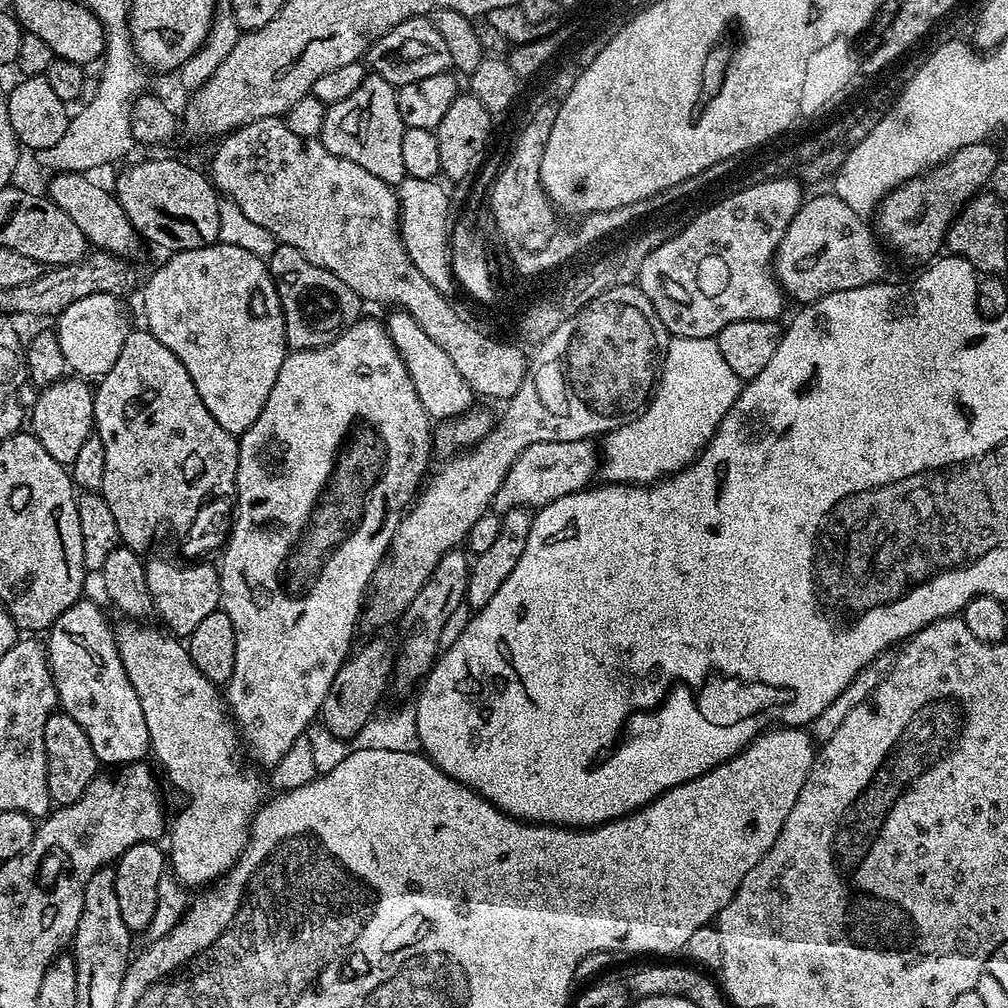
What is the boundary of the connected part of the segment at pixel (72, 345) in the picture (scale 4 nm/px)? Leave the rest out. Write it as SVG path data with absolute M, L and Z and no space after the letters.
M90 294L90 298L78 298L74 306L66 306L66 310L60 313L54 331L73 373L84 378L99 378L108 373L114 362L118 362L118 354L122 354L122 342L126 342L130 331L124 303L118 296Z

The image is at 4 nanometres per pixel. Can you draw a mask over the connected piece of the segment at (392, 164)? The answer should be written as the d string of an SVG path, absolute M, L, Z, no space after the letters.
M368 74L362 86L358 86L350 98L342 98L342 102L329 107L318 139L324 143L326 150L330 150L330 154L346 158L362 166L362 170L370 170L370 174L374 174L374 178L382 178L382 182L399 186L405 177L402 166L404 129L398 114L398 98L393 81L380 74Z

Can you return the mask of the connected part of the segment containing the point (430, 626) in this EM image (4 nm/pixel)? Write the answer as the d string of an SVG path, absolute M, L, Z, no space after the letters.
M467 551L447 552L430 574L429 580L422 586L408 609L400 616L398 627L404 631L404 637L398 640L398 655L394 660L394 676L404 684L415 685L423 681L436 663L442 649L439 644L442 628L450 619L450 614L465 603L468 594L468 566L470 556Z

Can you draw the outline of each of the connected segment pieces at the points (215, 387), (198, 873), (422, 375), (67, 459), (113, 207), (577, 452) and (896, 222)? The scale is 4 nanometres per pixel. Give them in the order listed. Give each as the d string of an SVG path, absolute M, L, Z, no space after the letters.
M222 242L211 244L209 247L200 247L198 250L173 253L168 260L164 268L158 269L149 278L144 288L145 327L185 366L191 381L194 382L195 389L198 390L199 397L202 398L202 402L205 403L210 414L214 415L215 421L228 433L235 436L243 435L243 432L253 424L254 418L262 412L262 407L270 396L271 387L274 386L275 379L278 378L278 371L288 353L284 311L281 308L281 299L278 298L277 287L274 286L273 278L269 274L267 261L248 250Z
M128 618L124 624L116 624L114 631L116 634L116 645L118 646L118 658L122 658L122 666L126 666L126 678L130 678L130 686L134 686L134 694L138 694L138 702L142 702L142 714L146 714L146 730L148 731L148 746L151 755L156 755L155 763L164 767L164 774L169 782L184 795L185 804L181 806L180 813L170 820L170 836L172 832L172 852L170 848L170 858L174 860L173 873L181 884L191 886L191 884L204 884L200 886L208 886L213 882L221 879L236 864L236 859L242 854L242 850L248 845L248 829L252 826L252 819L256 816L256 811L260 809L262 797L260 797L260 780L252 774L245 774L241 770L242 766L238 763L238 750L240 751L240 740L236 735L235 725L231 722L230 713L226 707L225 697L222 695L221 689L217 685L210 682L210 678L206 678L206 674L202 674L202 670L198 670L198 666L194 666L194 662L190 658L187 647L177 637L171 634L165 634L163 631L158 632L154 628L146 628L146 624Z
M392 310L386 319L386 327L410 378L414 382L414 390L422 402L422 406L428 411L433 421L449 420L455 416L462 416L469 411L474 404L474 393L458 374L457 367L451 362L449 355L442 350L441 346L433 341L418 326L418 322L410 313L401 310Z
M65 378L54 382L48 388L39 389L37 396L40 397L37 398L36 405L33 408L31 405L30 408L30 431L38 438L38 442L42 442L46 454L50 454L54 462L70 466L78 454L78 449L86 442L86 438L93 436L93 395L93 385L84 378Z
M58 172L51 179L53 180L46 189L48 199L66 210L66 214L70 214L70 218L77 224L78 230L82 230L93 249L110 252L114 256L131 257L138 237L130 218L126 218L126 210L122 210L122 206L109 189L107 192L102 185L87 180L90 178L79 172Z
M575 440L574 442L534 442L534 446L526 446L522 454L510 466L498 494L494 494L491 511L503 514L511 508L527 508L529 510L539 510L545 508L550 502L562 498L566 494L574 494L589 487L593 483L592 475L597 475L602 464L602 456L597 445L592 440Z
M992 142L962 146L962 150L943 160L936 168L929 169L923 176L915 176L899 184L892 192L885 194L874 213L877 237L908 260L931 261L939 253L936 251L945 247L948 227L957 211L973 196L989 187L991 174L1000 161L1002 156L996 153Z

